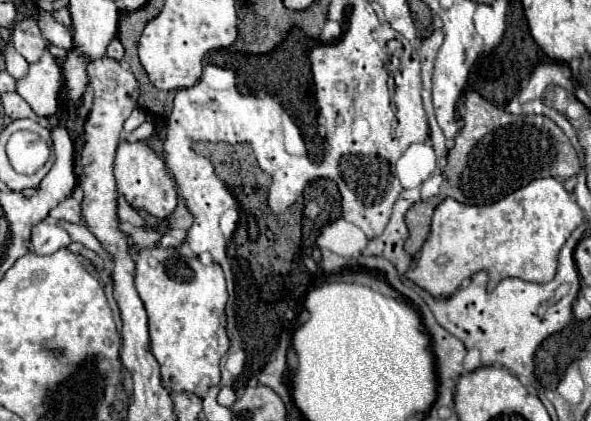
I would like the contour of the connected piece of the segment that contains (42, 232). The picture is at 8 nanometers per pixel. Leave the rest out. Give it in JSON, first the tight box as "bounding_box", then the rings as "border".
{"bounding_box":[31,221,71,255],"border":[[[39,221],[31,229],[31,245],[37,255],[51,255],[61,247],[67,247],[69,243],[71,243],[69,233],[61,229],[57,223]]]}

